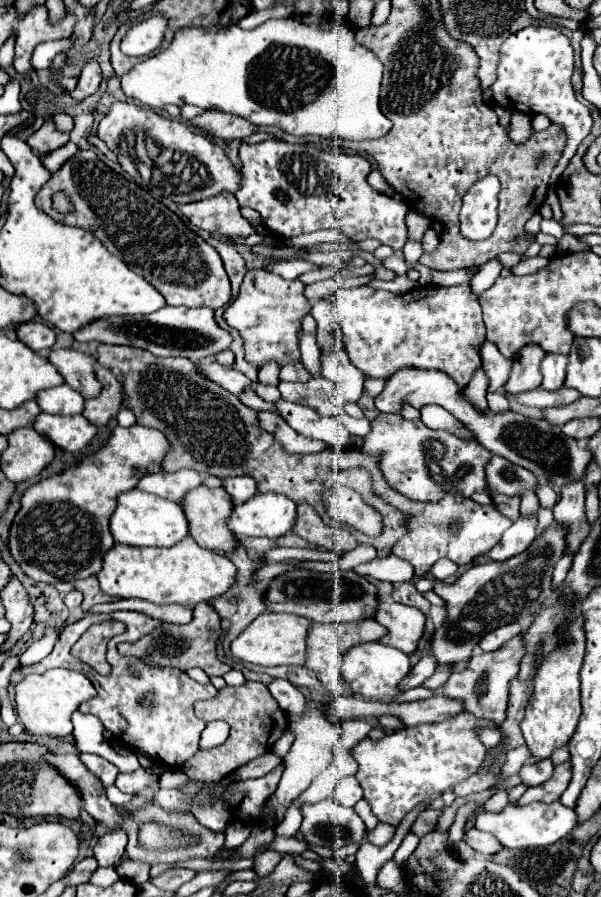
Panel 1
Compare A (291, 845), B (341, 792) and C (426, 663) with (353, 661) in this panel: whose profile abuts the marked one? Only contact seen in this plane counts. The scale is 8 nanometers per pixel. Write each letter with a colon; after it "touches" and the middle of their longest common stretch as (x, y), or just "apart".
A: apart
B: apart
C: touches (401, 680)

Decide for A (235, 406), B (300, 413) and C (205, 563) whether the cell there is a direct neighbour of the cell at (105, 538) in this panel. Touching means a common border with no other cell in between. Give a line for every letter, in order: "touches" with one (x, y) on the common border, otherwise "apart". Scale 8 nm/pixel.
A: touches (163, 435)
B: apart
C: touches (102, 557)

